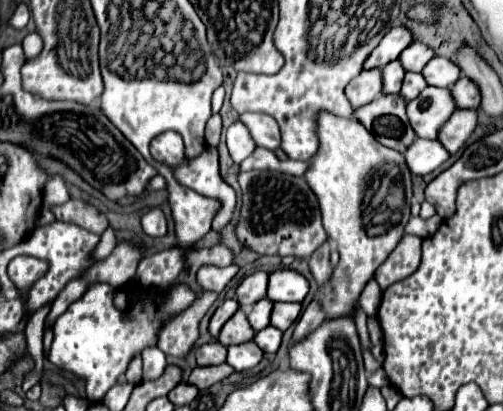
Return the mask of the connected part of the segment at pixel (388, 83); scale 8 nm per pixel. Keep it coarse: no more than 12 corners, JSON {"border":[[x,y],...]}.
{"border":[[397,59],[381,69],[385,95],[399,93],[403,67]]}

